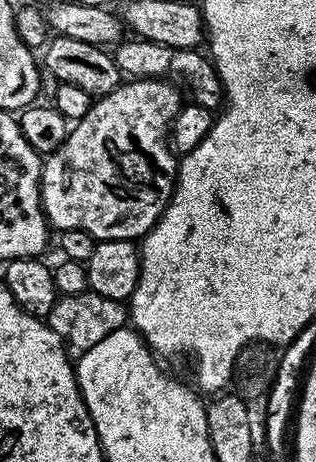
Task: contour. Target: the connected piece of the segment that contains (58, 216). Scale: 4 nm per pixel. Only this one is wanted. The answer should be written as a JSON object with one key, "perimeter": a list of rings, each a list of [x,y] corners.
{"perimeter":[[[133,79],[122,82],[113,91],[100,96],[94,102],[92,109],[82,119],[76,120],[72,124],[70,133],[63,141],[63,145],[59,145],[57,151],[52,151],[41,164],[41,207],[45,210],[45,218],[49,220],[50,228],[56,229],[58,232],[83,229],[97,241],[109,239],[137,241],[154,227],[165,211],[169,199],[173,196],[173,185],[177,181],[177,168],[179,166],[178,156],[174,154],[167,142],[171,135],[173,119],[179,114],[183,106],[180,93],[172,85],[174,86],[172,82],[165,79]]]}

